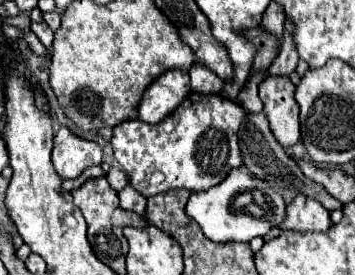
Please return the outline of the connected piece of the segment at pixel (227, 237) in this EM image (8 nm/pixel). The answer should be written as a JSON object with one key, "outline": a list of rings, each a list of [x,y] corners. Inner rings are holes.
{"outline":[[[239,166],[237,170],[227,174],[225,182],[209,190],[191,192],[185,212],[201,226],[203,234],[213,242],[249,242],[255,236],[265,236],[273,226],[283,220],[285,202],[263,180],[255,178],[247,168]]]}

